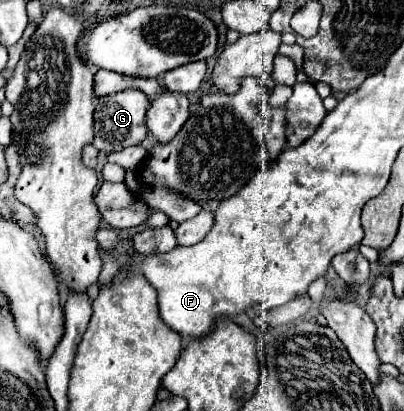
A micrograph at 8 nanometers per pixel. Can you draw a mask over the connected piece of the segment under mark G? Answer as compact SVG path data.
M125 89L121 93L113 93L107 97L99 97L95 101L95 139L93 145L103 153L121 151L131 145L139 145L145 135L145 113L149 109L149 99L143 95L143 91L137 89Z

